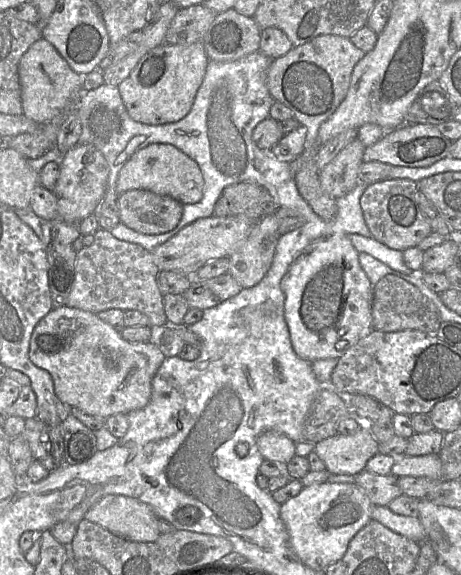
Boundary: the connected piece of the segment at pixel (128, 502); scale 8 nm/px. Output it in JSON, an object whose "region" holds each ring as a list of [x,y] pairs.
{"region":[[[110,494],[85,513],[84,519],[114,535],[135,542],[156,542],[160,536],[159,517],[152,508],[135,498]]]}

